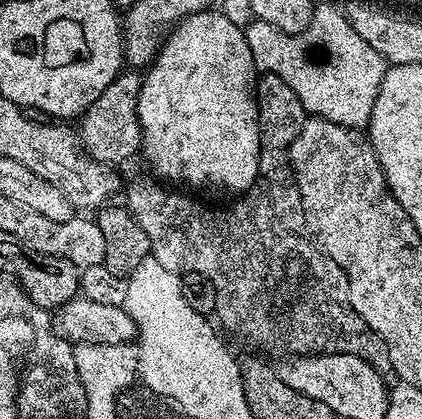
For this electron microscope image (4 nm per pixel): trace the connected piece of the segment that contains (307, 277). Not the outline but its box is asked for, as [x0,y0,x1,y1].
[126,72,389,370]

